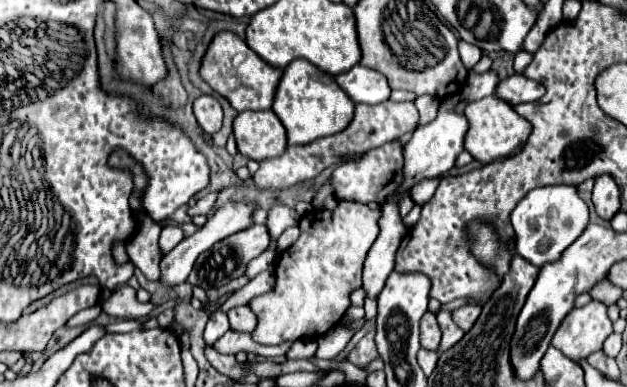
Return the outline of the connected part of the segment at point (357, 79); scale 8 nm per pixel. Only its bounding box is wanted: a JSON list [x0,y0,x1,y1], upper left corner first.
[335,65,391,105]

